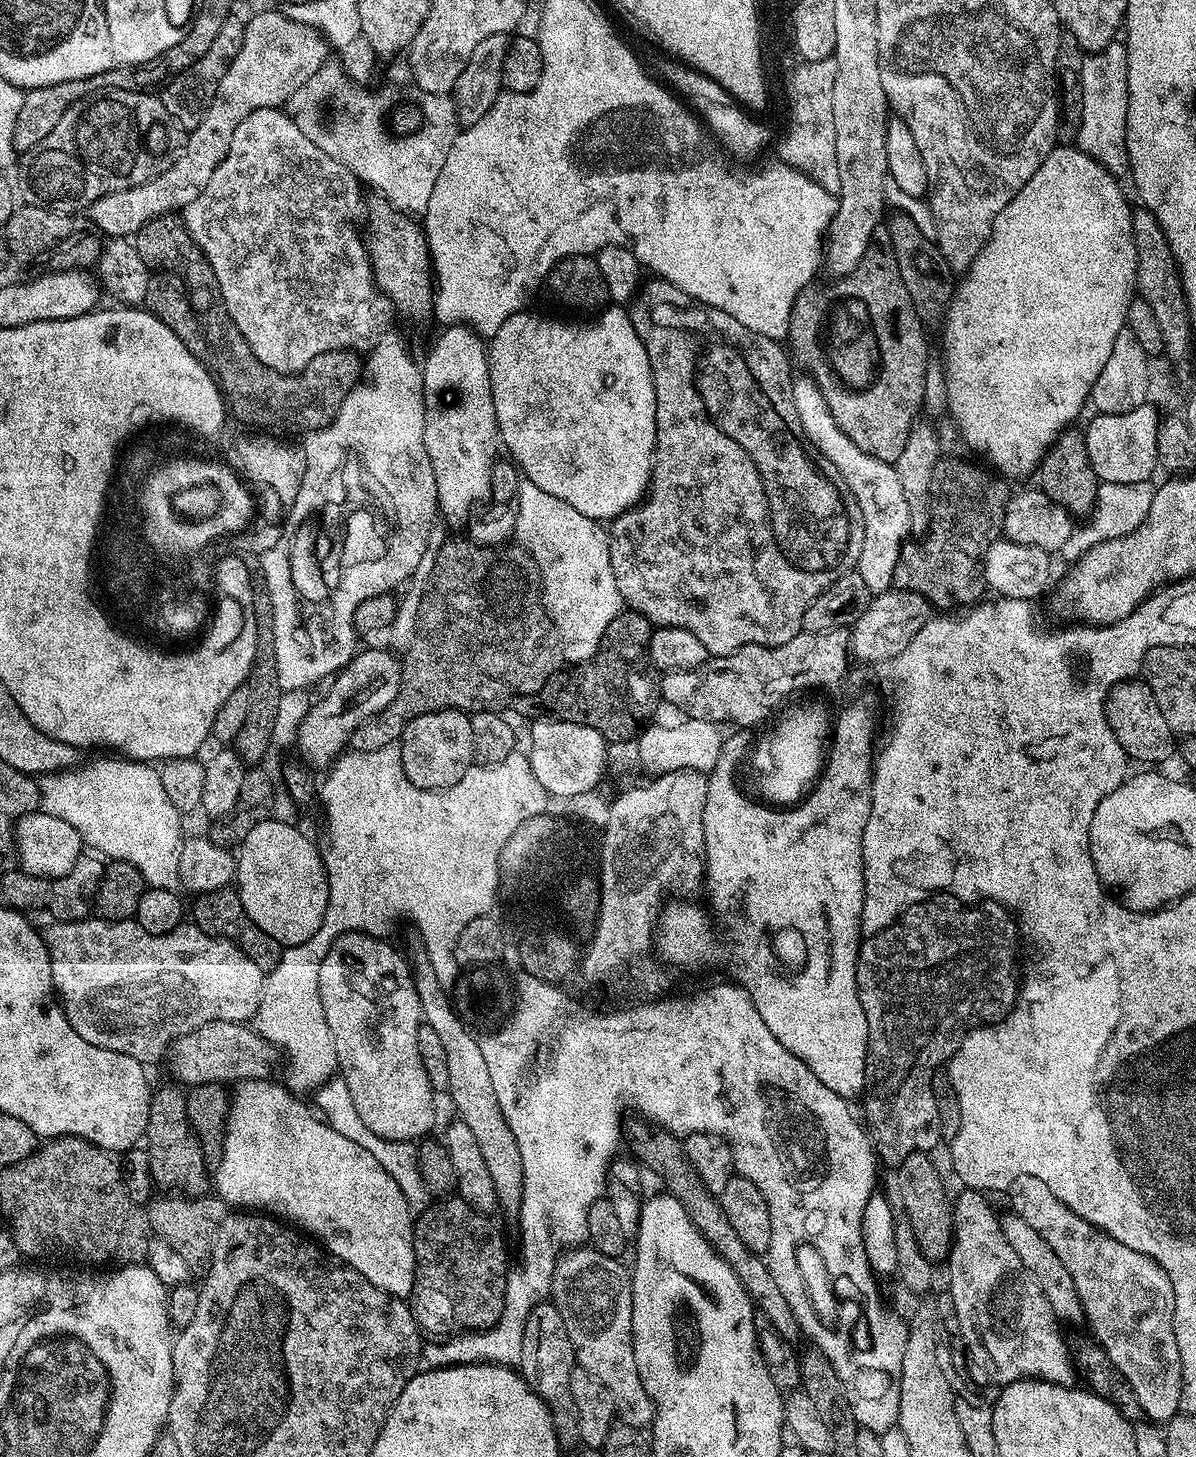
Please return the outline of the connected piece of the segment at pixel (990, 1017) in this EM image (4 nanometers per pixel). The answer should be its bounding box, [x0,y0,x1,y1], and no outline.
[856,894,1022,1166]

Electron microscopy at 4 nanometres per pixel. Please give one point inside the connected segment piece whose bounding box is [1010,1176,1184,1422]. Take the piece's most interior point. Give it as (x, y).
(1129, 1303)

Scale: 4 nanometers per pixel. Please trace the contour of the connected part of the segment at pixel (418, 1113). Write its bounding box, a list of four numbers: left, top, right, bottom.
[318,932,436,1142]

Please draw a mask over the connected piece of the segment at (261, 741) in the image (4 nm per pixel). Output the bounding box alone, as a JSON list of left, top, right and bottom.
[234,550,284,766]

